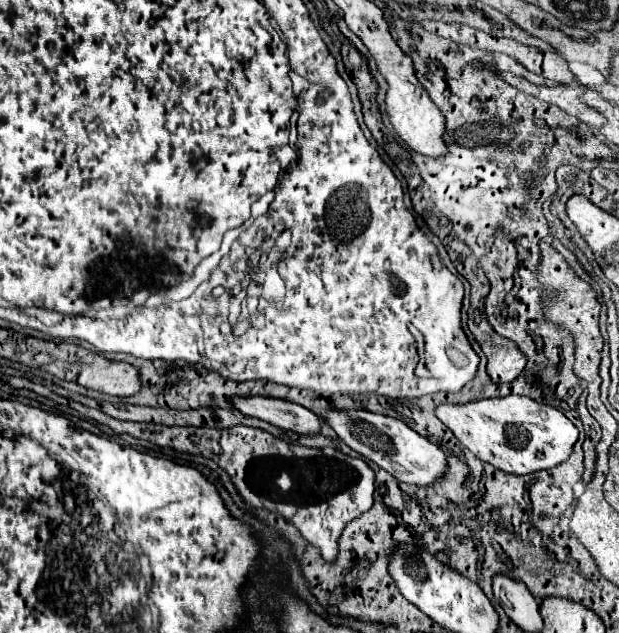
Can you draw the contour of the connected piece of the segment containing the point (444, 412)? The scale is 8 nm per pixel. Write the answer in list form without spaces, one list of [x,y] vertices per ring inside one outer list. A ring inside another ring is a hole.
[[[525,395],[481,399],[465,405],[443,403],[435,409],[435,415],[481,461],[513,475],[527,475],[563,463],[579,435],[577,427],[559,409],[541,405]]]

